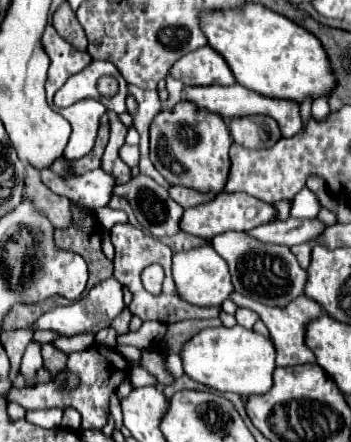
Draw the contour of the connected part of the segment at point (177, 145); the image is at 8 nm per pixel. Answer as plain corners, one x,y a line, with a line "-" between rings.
180,101
172,111
160,111
150,127
150,159
170,185
198,189
198,193
222,193
230,175
228,149
230,131
222,117
200,111
192,103

